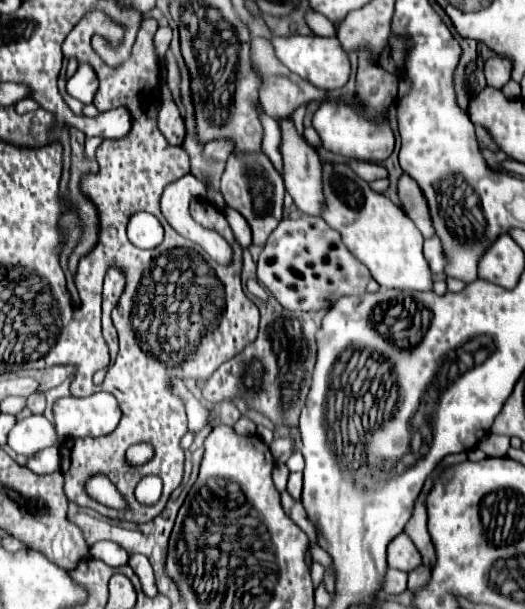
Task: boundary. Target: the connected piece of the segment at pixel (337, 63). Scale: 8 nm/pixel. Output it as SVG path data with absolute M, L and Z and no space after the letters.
M291 35L291 37L271 37L271 45L275 51L275 57L295 75L299 75L301 79L309 81L311 85L325 89L325 91L333 91L333 89L341 89L347 79L349 79L349 57L345 55L345 51L339 45L339 39L325 39L325 37L317 37L317 35Z

